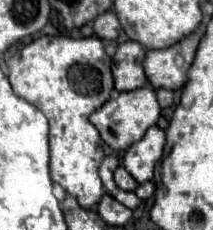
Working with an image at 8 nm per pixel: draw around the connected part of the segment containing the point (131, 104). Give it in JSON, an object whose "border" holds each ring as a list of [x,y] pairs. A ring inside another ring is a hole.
{"border":[[[140,87],[136,91],[124,91],[118,97],[108,99],[100,109],[96,109],[90,115],[90,123],[98,129],[102,141],[114,149],[114,151],[124,151],[128,149],[132,143],[140,141],[144,137],[144,133],[148,131],[148,127],[156,125],[160,117],[160,105],[156,99],[156,93],[152,87]]]}

